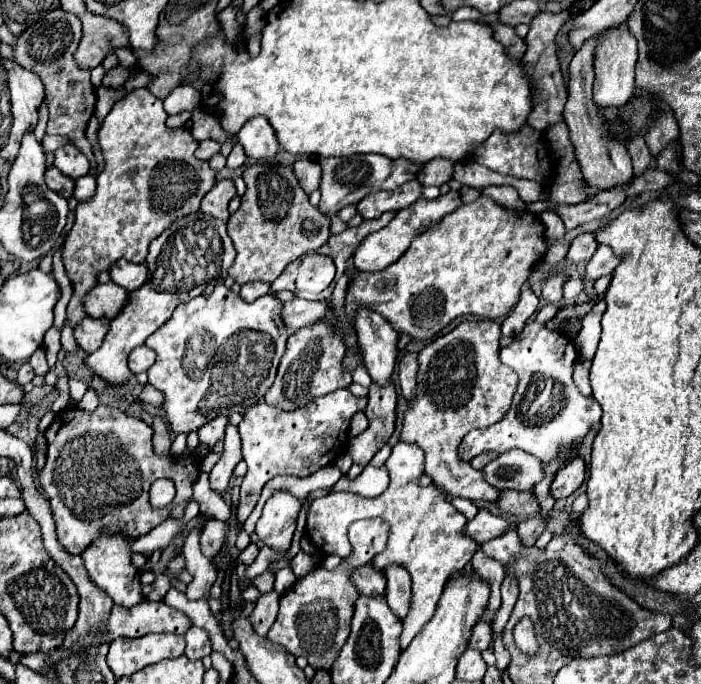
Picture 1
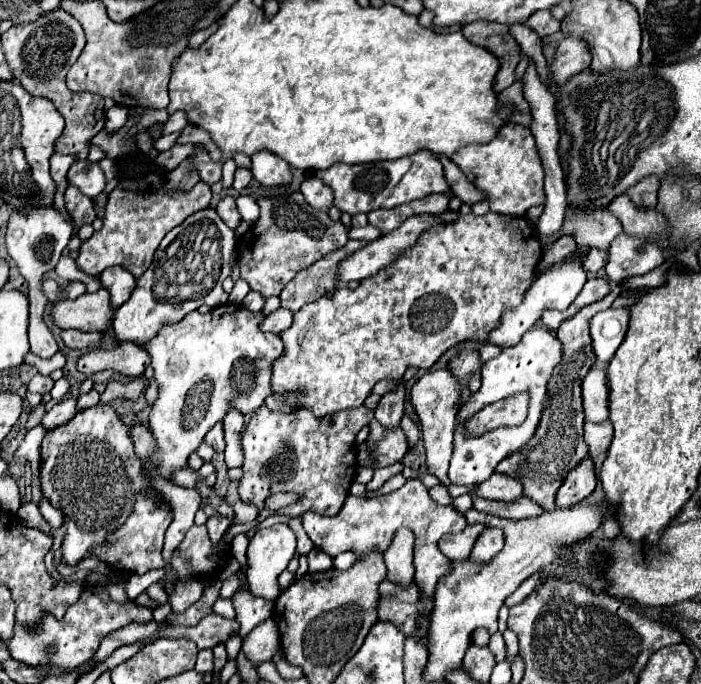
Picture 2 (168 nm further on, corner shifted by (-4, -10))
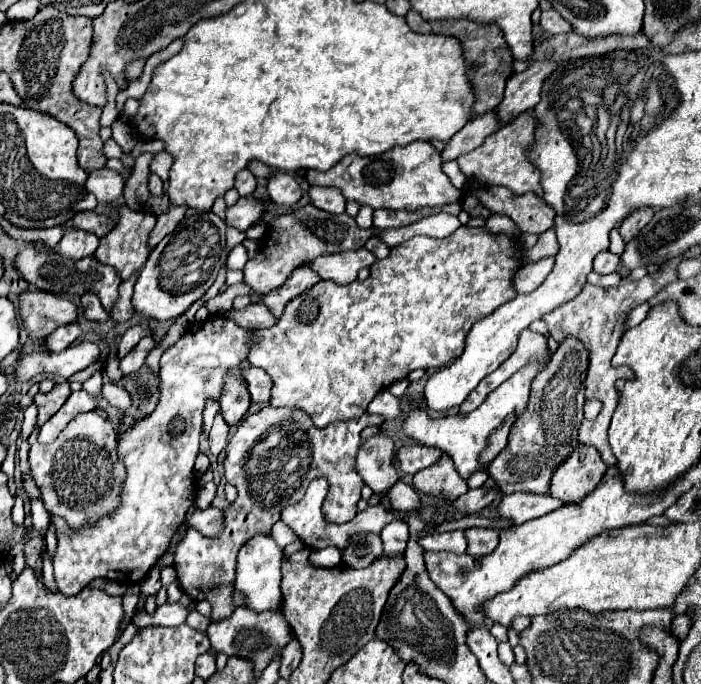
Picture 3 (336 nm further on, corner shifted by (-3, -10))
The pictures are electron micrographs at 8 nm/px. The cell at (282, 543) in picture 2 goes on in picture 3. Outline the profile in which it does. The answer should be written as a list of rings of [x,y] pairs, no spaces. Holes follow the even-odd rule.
[[[256,534],[250,538],[238,552],[236,564],[236,590],[246,596],[248,608],[256,612],[278,610],[280,608],[280,566],[282,566],[282,548],[274,542],[270,534]]]

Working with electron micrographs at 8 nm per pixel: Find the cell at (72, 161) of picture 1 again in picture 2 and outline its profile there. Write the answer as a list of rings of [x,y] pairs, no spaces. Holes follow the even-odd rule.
[[[89,160],[75,162],[69,168],[67,178],[69,178],[69,184],[77,186],[89,198],[97,198],[107,186],[107,180],[105,180],[101,166],[95,162],[89,162]]]

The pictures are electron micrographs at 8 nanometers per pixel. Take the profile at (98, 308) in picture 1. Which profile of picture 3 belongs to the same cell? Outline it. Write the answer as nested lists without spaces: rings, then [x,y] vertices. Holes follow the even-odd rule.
[[[30,290],[20,296],[20,316],[30,338],[46,338],[58,326],[78,322],[78,306],[50,292]]]

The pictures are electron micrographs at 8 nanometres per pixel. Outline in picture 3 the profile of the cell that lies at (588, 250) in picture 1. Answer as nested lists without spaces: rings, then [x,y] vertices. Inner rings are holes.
[[[608,250],[600,252],[594,258],[594,272],[598,272],[598,274],[610,274],[610,272],[614,272],[618,268],[618,262],[620,262],[620,258],[616,254],[612,254]]]

